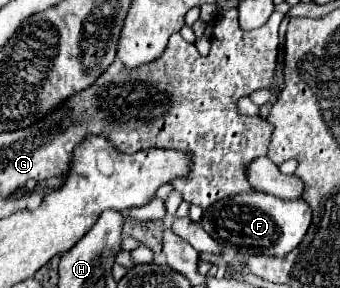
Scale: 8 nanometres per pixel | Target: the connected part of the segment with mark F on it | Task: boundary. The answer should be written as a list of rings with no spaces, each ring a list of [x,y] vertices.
[[[253,191],[217,201],[209,209],[205,209],[201,225],[221,247],[229,251],[241,253],[245,257],[251,255],[283,257],[291,253],[291,249],[295,249],[299,241],[305,237],[311,219],[313,219],[311,207],[303,199],[283,201],[273,195]]]

